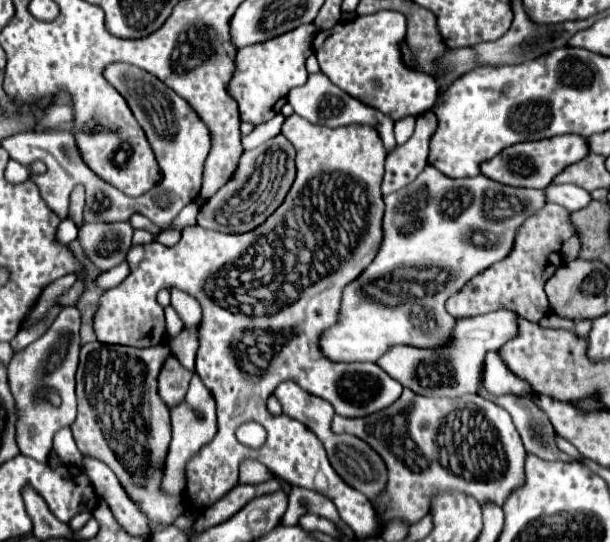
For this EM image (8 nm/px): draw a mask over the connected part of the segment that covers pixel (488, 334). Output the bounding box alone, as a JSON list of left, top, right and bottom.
[377,309,517,397]

